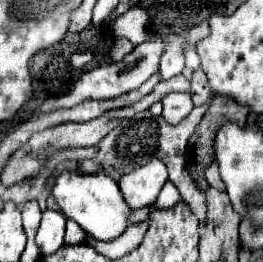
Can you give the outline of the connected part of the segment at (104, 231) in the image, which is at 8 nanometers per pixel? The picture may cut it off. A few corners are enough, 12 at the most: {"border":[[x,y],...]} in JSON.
{"border":[[62,171],[52,195],[98,241],[124,233],[132,209],[104,171]]}

